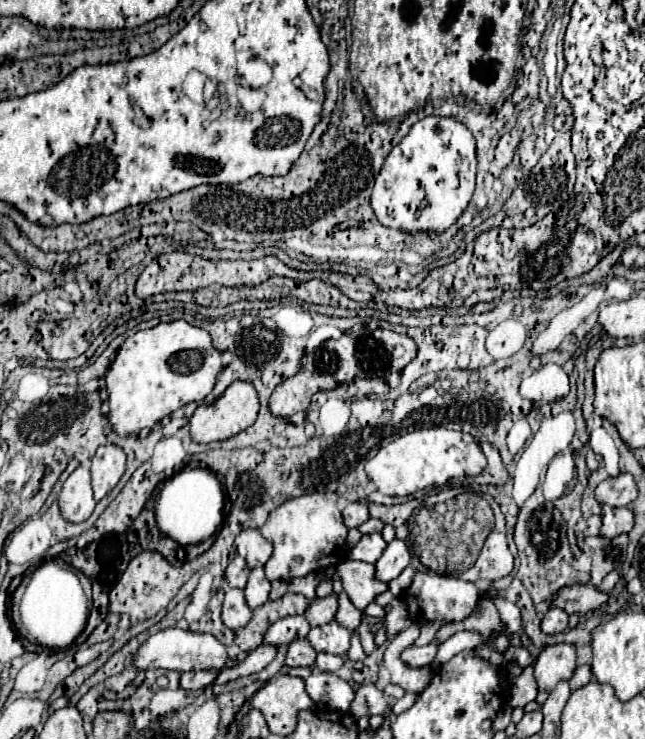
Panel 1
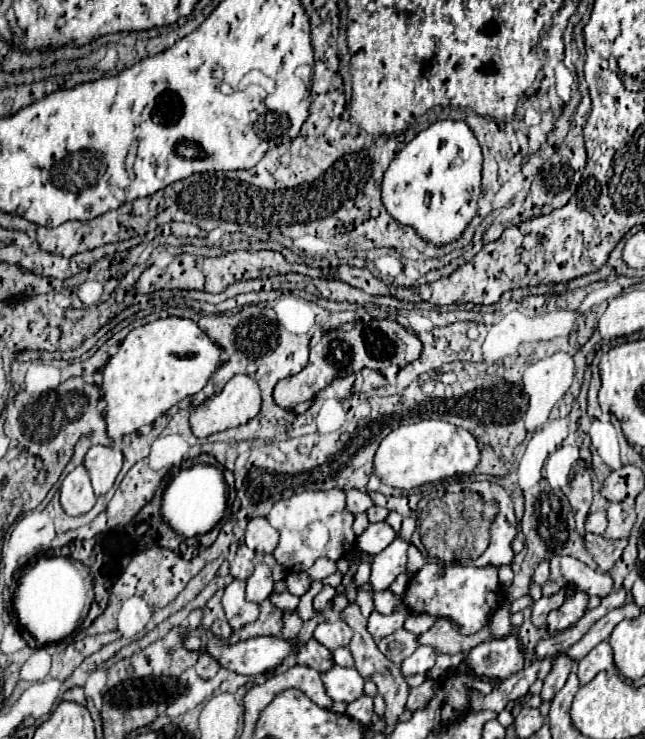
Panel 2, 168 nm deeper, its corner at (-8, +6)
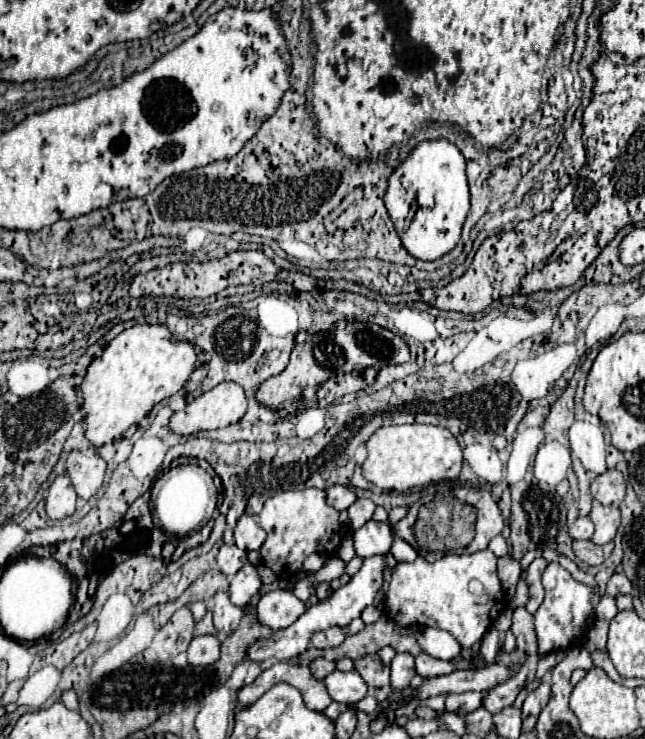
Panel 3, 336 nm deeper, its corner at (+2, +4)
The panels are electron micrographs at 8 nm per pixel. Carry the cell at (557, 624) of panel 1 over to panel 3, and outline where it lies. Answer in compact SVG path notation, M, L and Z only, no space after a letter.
M549 562L543 574L543 586L545 586L545 598L539 610L535 612L535 634L539 642L539 654L549 654L557 650L567 650L571 646L581 644L593 620L595 606L599 604L599 586L587 586L579 580L575 580L563 566Z

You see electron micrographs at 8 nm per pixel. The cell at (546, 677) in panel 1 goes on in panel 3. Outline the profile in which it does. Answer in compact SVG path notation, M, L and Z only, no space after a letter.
M543 682L537 690L533 690L527 698L525 698L525 702L523 702L523 706L521 706L521 712L523 712L523 718L527 718L527 716L539 716L539 712L547 706L547 700L549 700L549 694L551 694L551 686L547 684L547 682Z

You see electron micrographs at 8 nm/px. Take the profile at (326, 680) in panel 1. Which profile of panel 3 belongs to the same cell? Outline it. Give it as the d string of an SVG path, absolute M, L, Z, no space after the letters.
M335 670L323 680L323 684L327 686L329 696L335 702L357 704L359 700L363 700L367 696L367 684L357 670L351 670L351 672Z

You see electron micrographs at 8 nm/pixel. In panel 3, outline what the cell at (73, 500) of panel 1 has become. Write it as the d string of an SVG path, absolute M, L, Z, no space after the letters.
M57 476L49 486L49 496L45 500L45 510L51 520L63 520L75 512L77 494L71 486L69 476Z

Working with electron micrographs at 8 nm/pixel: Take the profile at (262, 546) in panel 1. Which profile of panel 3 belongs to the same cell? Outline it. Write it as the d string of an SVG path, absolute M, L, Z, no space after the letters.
M241 516L235 526L235 544L241 550L259 550L265 542L265 530L255 522L253 516Z

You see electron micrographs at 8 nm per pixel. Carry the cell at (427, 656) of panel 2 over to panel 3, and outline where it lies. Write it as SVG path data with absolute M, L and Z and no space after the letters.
M395 654L391 660L391 688L405 690L415 674L415 658L411 654Z

